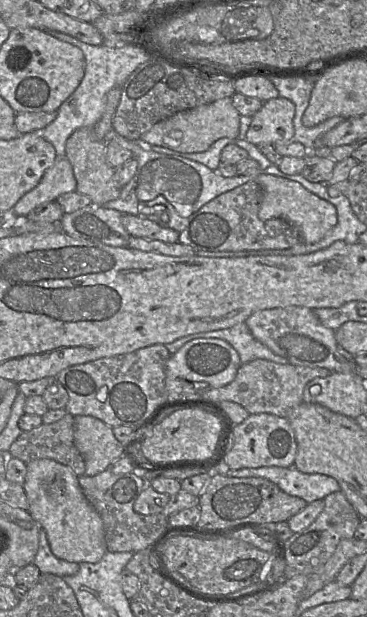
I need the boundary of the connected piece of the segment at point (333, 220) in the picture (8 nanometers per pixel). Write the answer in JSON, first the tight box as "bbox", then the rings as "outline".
{"bbox":[255,171,338,244],"outline":[[[263,171],[255,181],[263,191],[263,199],[258,212],[261,220],[281,218],[287,221],[299,233],[300,241],[307,244],[320,241],[336,225],[338,217],[335,206],[308,191],[300,183]]]}

